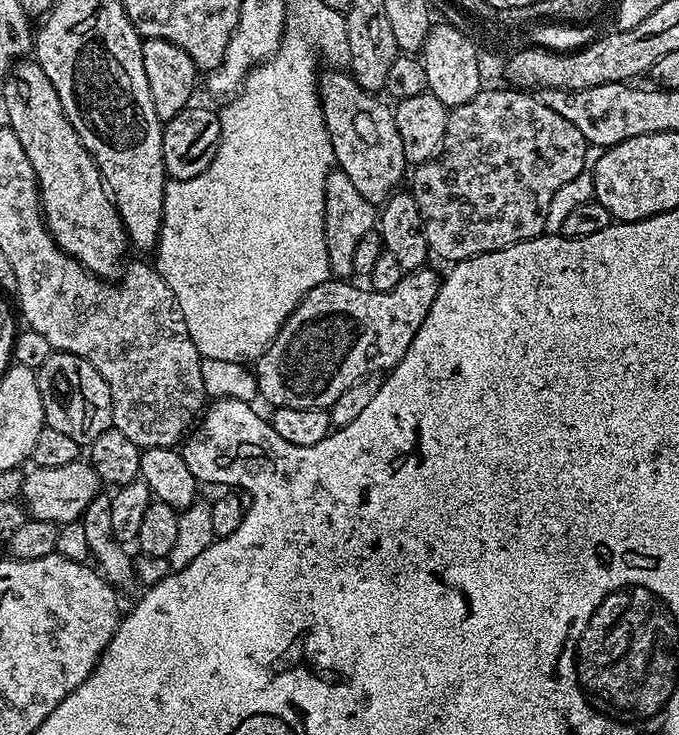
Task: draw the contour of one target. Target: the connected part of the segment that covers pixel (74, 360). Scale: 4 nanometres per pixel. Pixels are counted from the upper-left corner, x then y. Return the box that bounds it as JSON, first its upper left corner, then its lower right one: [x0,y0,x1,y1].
[36,350,112,446]

